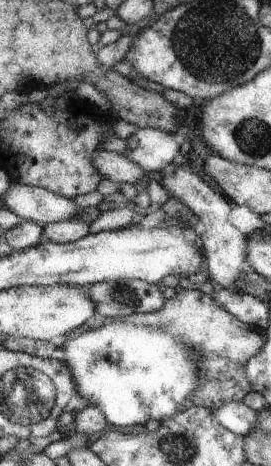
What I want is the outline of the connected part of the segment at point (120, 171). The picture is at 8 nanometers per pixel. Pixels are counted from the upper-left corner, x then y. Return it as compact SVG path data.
M97 151L91 157L91 163L93 163L93 167L97 171L101 172L103 179L109 181L136 184L138 181L150 178L150 174L147 171L143 171L139 165L133 165L123 155L113 153L112 151Z

